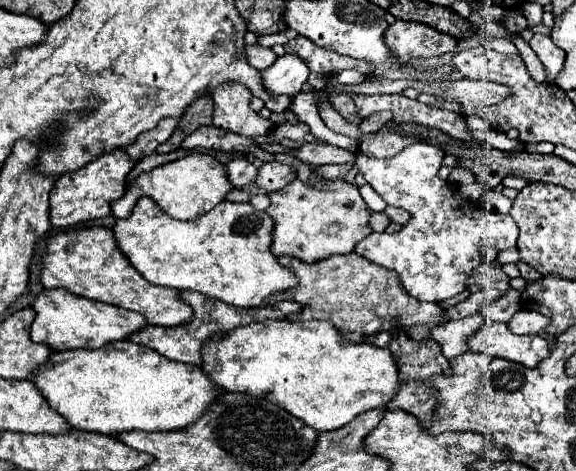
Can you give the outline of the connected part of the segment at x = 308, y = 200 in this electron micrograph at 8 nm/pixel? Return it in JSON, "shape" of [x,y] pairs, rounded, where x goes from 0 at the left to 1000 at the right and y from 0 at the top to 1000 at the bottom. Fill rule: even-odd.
{"shape":[[[510,380],[497,401],[465,414],[469,439],[462,452],[476,469],[469,533],[486,541],[514,546],[528,558],[545,558],[573,541],[608,537],[615,520],[646,495],[639,465],[642,444],[622,410],[618,393],[601,384],[569,384],[563,397],[535,397],[521,380]]]}

